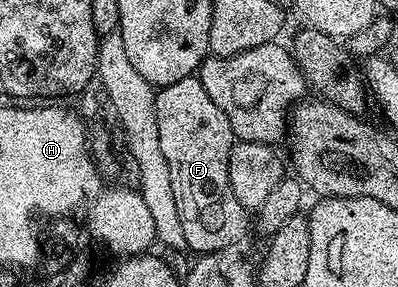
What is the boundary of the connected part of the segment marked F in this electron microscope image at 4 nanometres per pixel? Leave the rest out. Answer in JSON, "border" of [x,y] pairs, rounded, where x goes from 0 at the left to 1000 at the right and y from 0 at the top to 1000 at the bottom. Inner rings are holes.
{"border":[[[497,265],[445,275],[445,289],[407,300],[389,331],[389,397],[394,401],[394,470],[405,470],[405,526],[425,568],[435,679],[445,693],[445,749],[455,749],[455,794],[465,805],[465,847],[490,889],[540,878],[555,864],[598,857],[621,812],[626,735],[595,707],[585,652],[575,638],[575,526],[595,488],[588,456],[565,415],[565,387],[525,345],[515,303],[505,303]]]}

